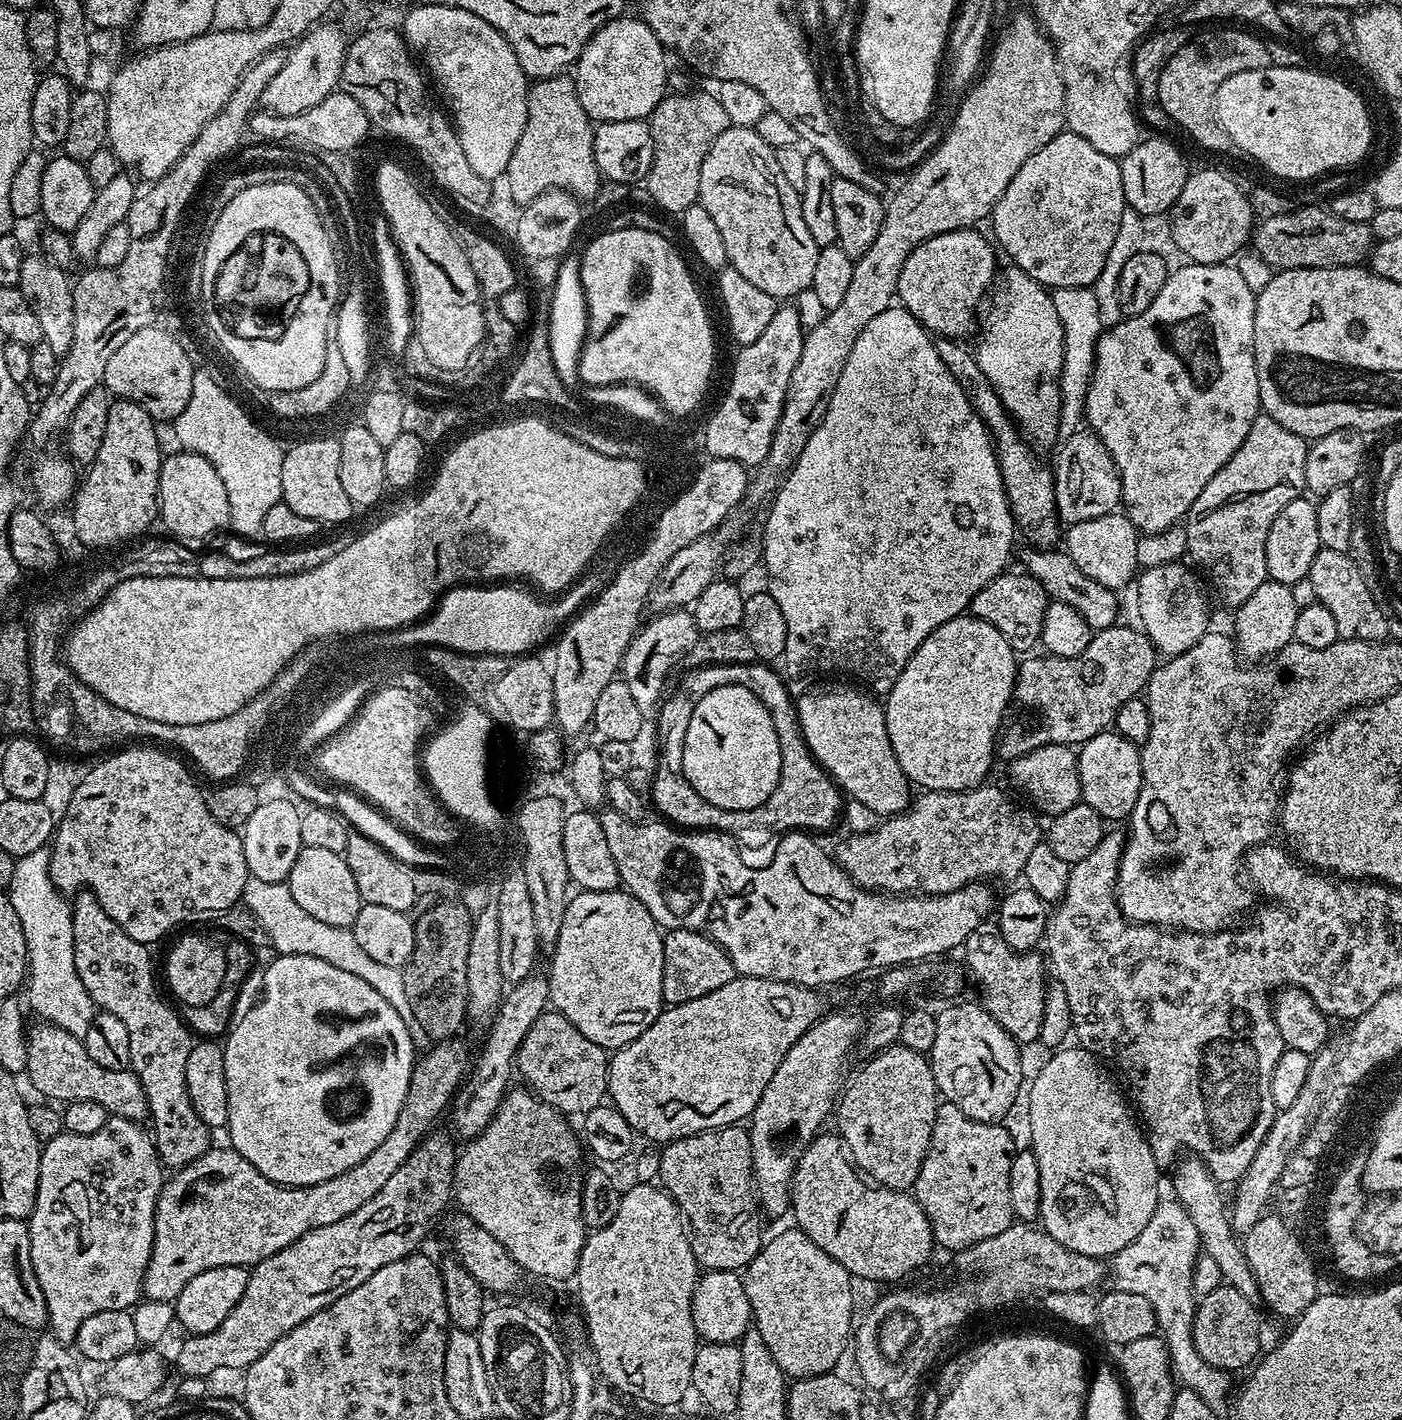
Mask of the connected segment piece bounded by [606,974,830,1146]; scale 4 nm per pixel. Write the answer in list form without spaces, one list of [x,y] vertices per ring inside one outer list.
[[[737,974],[730,982],[726,982],[726,986],[718,986],[718,990],[714,990],[710,994],[702,994],[702,998],[694,998],[685,1004],[673,1004],[665,1007],[661,1011],[660,1017],[642,1034],[638,1034],[638,1038],[634,1038],[634,1042],[630,1042],[625,1048],[615,1049],[611,1053],[608,1061],[607,1099],[613,1108],[619,1110],[622,1118],[626,1118],[626,1122],[632,1127],[633,1133],[640,1135],[641,1132],[646,1139],[657,1140],[657,1145],[660,1146],[667,1144],[670,1140],[705,1132],[711,1128],[739,1125],[751,1117],[754,1106],[758,1106],[758,1098],[762,1098],[762,1090],[766,1090],[770,1078],[774,1078],[774,1070],[778,1070],[778,1066],[790,1050],[790,1046],[794,1046],[794,1042],[798,1042],[798,1038],[802,1038],[802,1034],[806,1034],[806,1030],[810,1030],[810,1026],[814,1022],[818,1022],[823,1018],[824,1013],[829,1011],[830,1004],[828,1004],[827,998],[823,996],[824,994],[823,991],[807,988],[801,984]]]

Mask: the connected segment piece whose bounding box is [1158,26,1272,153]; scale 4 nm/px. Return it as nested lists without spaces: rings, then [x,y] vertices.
[[[1240,26],[1217,28],[1220,28],[1217,32],[1208,32],[1201,40],[1193,39],[1168,59],[1158,78],[1158,98],[1162,110],[1170,114],[1173,125],[1189,132],[1202,147],[1209,148],[1212,152],[1235,153],[1235,142],[1220,129],[1219,122],[1214,119],[1214,101],[1218,86],[1234,74],[1267,68],[1272,64],[1272,59],[1268,44],[1260,41],[1261,37],[1255,31],[1245,30]]]

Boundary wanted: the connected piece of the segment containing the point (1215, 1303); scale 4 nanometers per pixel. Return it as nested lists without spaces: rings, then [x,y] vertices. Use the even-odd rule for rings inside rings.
[[[1227,1286],[1210,1290],[1210,1294],[1199,1297],[1196,1306],[1194,1350],[1198,1350],[1204,1361],[1215,1368],[1233,1370],[1232,1368],[1245,1367],[1244,1369],[1247,1369],[1262,1352],[1260,1316],[1256,1311],[1258,1311],[1257,1305],[1249,1302],[1242,1294],[1238,1294],[1238,1290]]]

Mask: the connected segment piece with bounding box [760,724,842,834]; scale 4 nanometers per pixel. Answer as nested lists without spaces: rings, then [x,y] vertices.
[[[774,724],[778,746],[782,755],[782,767],[779,771],[778,786],[774,788],[770,797],[766,798],[768,808],[764,808],[764,812],[760,812],[760,816],[764,816],[764,820],[776,820],[776,824],[780,824],[784,834],[790,831],[812,830],[808,828],[828,827],[835,818],[837,821],[842,810],[842,794],[839,787],[813,757],[800,727],[796,730],[776,730],[777,728],[778,724]]]

